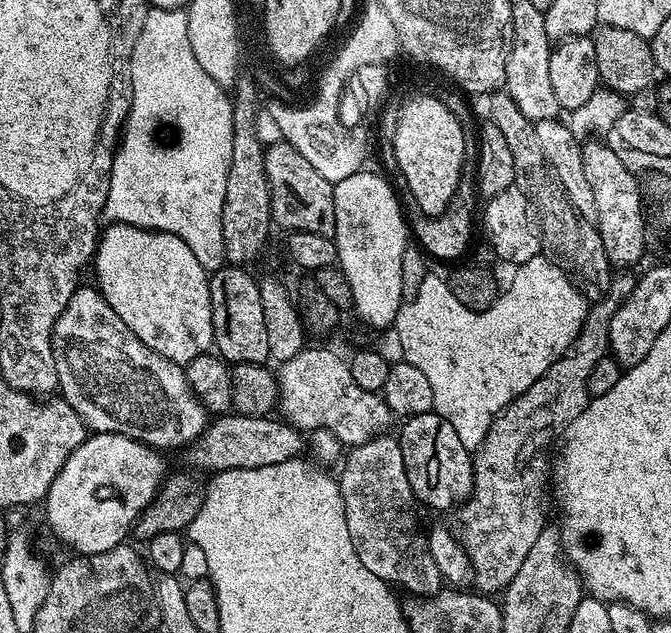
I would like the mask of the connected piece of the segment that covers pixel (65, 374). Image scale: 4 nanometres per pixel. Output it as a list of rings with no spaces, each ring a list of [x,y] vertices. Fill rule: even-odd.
[[[77,287],[70,298],[66,310],[58,318],[52,328],[52,349],[58,374],[58,392],[63,400],[74,406],[77,414],[83,418],[85,425],[93,433],[117,432],[135,440],[141,440],[150,448],[180,448],[196,440],[210,423],[210,413],[198,402],[198,398],[190,390],[188,379],[181,365],[170,362],[170,358],[162,358],[146,342],[142,342],[114,314],[114,310],[95,287]]]

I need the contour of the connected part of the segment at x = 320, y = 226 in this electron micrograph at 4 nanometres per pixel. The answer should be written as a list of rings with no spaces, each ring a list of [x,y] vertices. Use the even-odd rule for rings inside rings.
[[[286,143],[269,144],[265,147],[266,178],[270,182],[270,202],[272,203],[272,219],[277,229],[284,228],[285,233],[305,232],[306,234],[322,234],[322,238],[333,238],[336,234],[336,219],[334,218],[333,183],[322,178],[314,170],[306,158]]]

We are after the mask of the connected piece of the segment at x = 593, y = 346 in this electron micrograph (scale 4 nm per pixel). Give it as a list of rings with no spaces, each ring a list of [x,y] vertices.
[[[620,270],[611,277],[606,291],[600,299],[588,309],[588,316],[574,342],[560,357],[530,386],[530,390],[523,392],[518,398],[511,400],[494,418],[486,438],[475,449],[472,457],[472,492],[467,500],[455,509],[456,517],[450,521],[450,527],[456,534],[456,541],[466,550],[472,567],[471,583],[481,593],[500,594],[508,587],[508,583],[528,564],[528,555],[538,542],[538,534],[546,527],[544,520],[544,491],[550,488],[550,456],[548,447],[559,441],[568,425],[582,414],[590,399],[588,394],[588,379],[590,370],[603,356],[609,355],[608,327],[610,318],[618,310],[618,306],[634,290],[637,277],[631,271]]]

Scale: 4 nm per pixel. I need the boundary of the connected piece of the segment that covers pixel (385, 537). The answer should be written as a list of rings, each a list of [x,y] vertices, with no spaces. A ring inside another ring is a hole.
[[[381,434],[372,437],[364,444],[355,445],[349,452],[342,464],[344,469],[341,470],[340,476],[338,475],[338,483],[346,510],[346,526],[350,530],[350,538],[354,542],[362,566],[366,566],[370,574],[382,578],[385,584],[395,586],[397,589],[405,588],[413,597],[436,595],[442,588],[442,581],[434,566],[434,558],[430,558],[428,553],[425,537],[416,529],[418,504],[406,478],[406,466],[402,462],[399,439],[392,434]]]

